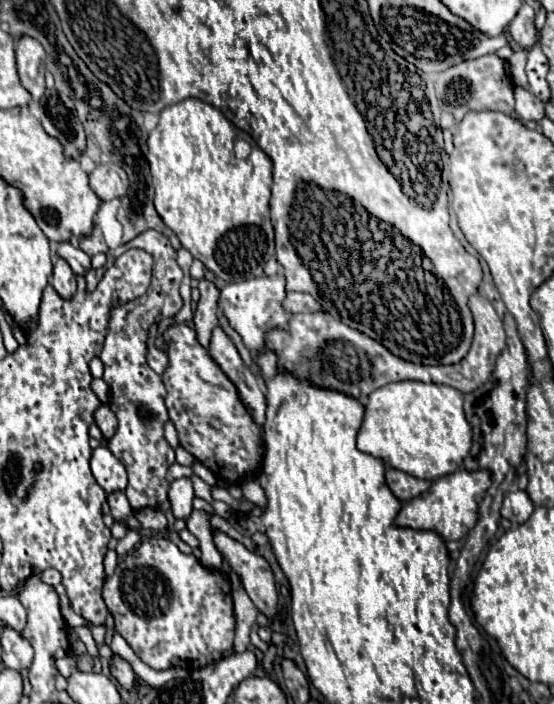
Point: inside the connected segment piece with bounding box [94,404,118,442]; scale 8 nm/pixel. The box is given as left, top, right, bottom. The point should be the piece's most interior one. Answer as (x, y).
(105, 418)

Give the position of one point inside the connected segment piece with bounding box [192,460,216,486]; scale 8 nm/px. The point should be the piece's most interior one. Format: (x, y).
(199, 469)

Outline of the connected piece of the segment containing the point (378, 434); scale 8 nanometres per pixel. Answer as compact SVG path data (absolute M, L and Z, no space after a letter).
M410 380L386 384L368 396L368 402L364 406L364 422L358 430L358 440L356 440L358 450L374 458L382 458L388 466L402 470L420 480L436 480L440 476L458 472L472 444L472 430L464 418L462 402L464 402L464 394L444 384L424 384Z

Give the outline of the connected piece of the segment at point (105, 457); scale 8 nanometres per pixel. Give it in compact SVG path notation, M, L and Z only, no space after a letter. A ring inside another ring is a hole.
M98 446L92 452L90 466L96 482L104 488L106 494L124 492L124 488L128 486L128 474L122 460L118 460L106 446Z

